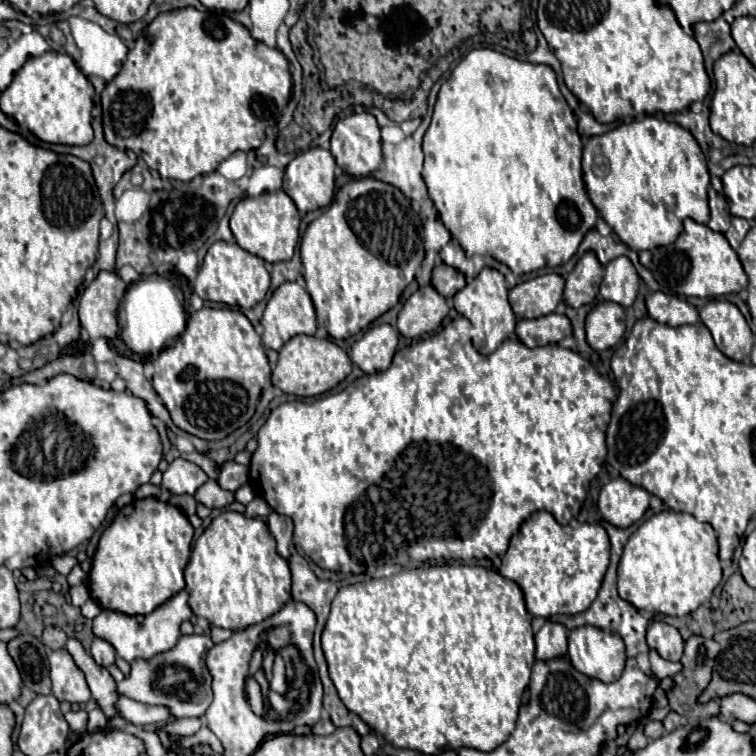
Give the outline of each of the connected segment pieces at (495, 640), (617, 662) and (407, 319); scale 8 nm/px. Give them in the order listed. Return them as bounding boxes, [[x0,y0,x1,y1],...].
[[321,562,534,754],[568,626,626,682],[398,286,448,338]]

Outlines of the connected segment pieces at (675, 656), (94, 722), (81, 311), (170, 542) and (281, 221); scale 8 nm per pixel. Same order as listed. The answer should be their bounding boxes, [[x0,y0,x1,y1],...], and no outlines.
[[646,622,684,662],[88,710,108,732],[78,272,126,340],[88,498,194,616],[230,190,300,264]]

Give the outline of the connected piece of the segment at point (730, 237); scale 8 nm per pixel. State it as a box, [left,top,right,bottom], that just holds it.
[724,218,750,250]

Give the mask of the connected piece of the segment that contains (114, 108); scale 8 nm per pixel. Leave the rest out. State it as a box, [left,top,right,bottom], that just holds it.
[102,8,292,180]

